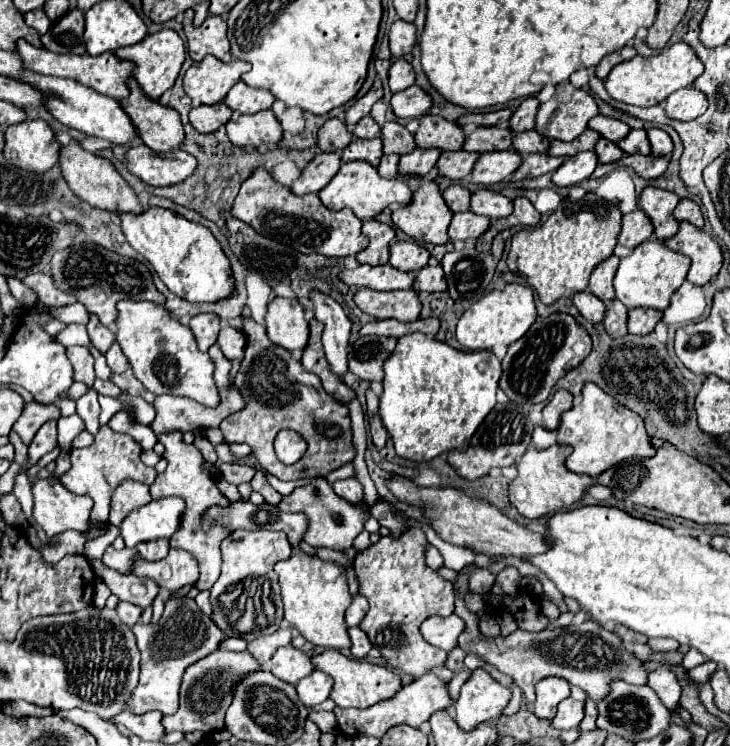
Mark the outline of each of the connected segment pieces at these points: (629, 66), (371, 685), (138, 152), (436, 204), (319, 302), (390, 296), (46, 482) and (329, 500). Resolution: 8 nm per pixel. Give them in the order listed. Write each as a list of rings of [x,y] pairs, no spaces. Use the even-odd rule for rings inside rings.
[[[677,42],[669,46],[667,50],[659,52],[657,56],[633,56],[631,60],[617,64],[613,72],[605,80],[607,92],[625,104],[635,104],[635,106],[653,106],[663,102],[669,94],[675,90],[681,90],[683,86],[691,86],[697,76],[703,74],[703,62],[699,56],[695,56],[695,50],[687,46],[685,42]]]
[[[325,650],[321,654],[315,654],[311,658],[313,666],[325,674],[329,674],[335,684],[331,690],[331,700],[339,706],[339,708],[367,708],[371,704],[377,704],[381,700],[387,700],[391,696],[395,696],[401,688],[401,680],[397,674],[393,674],[389,668],[371,664],[367,660],[353,660],[343,656],[337,650]]]
[[[139,142],[127,152],[127,168],[145,184],[173,186],[187,180],[195,172],[197,160],[183,150],[155,154],[151,148]]]
[[[435,180],[423,182],[413,192],[413,200],[407,206],[393,210],[393,222],[397,228],[415,240],[433,244],[449,242],[447,228],[451,218],[453,212],[447,208]]]
[[[311,290],[309,300],[313,304],[315,318],[325,324],[323,330],[323,346],[327,354],[327,362],[331,370],[339,376],[347,372],[347,344],[349,344],[349,332],[351,332],[351,320],[335,302],[331,296]]]
[[[359,288],[355,294],[355,304],[365,312],[379,320],[395,318],[403,322],[413,322],[421,314],[421,302],[415,290],[393,290],[379,292],[369,288]]]
[[[41,478],[31,486],[33,492],[33,520],[47,536],[65,530],[87,532],[91,528],[89,512],[93,500],[69,492],[57,478]]]
[[[313,478],[311,484],[295,488],[287,498],[279,504],[281,512],[303,512],[309,520],[307,532],[303,534],[303,540],[309,546],[327,546],[333,550],[345,550],[353,544],[355,536],[365,528],[365,520],[369,518],[369,510],[359,508],[345,498],[337,496],[331,484],[325,478]]]

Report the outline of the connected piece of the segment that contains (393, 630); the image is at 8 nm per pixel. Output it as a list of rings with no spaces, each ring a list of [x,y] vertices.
[[[409,532],[399,538],[381,536],[375,544],[357,552],[353,560],[361,594],[371,606],[361,628],[391,668],[413,678],[443,668],[447,662],[447,652],[423,640],[419,624],[430,616],[449,616],[455,609],[453,584],[425,564],[425,544],[425,536],[413,536]]]

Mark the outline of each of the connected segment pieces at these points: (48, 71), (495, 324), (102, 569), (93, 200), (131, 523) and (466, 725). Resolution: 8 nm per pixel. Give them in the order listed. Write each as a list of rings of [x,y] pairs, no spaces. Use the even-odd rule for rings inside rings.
[[[19,40],[15,52],[21,56],[21,62],[27,70],[43,74],[43,76],[59,76],[59,78],[73,78],[77,82],[81,82],[83,86],[89,86],[93,90],[97,90],[99,94],[105,94],[113,100],[123,100],[127,98],[127,80],[131,80],[131,72],[135,70],[135,66],[131,64],[131,60],[119,60],[113,52],[103,52],[103,56],[79,56],[79,54],[55,54],[47,48],[37,48],[31,46],[25,40]]]
[[[507,284],[503,290],[493,290],[475,302],[457,322],[457,340],[469,350],[489,350],[495,344],[517,342],[535,322],[537,310],[533,300],[533,290],[525,284]]]
[[[101,559],[93,560],[91,568],[101,580],[111,588],[119,600],[127,600],[139,608],[149,608],[159,594],[159,586],[151,578],[139,578],[133,574],[121,574],[113,568],[107,568]]]
[[[71,140],[69,144],[61,146],[59,166],[61,166],[63,178],[69,184],[69,188],[73,190],[73,194],[79,196],[81,200],[89,202],[91,206],[111,210],[111,212],[117,212],[117,214],[121,214],[121,212],[143,212],[143,208],[137,202],[137,194],[121,178],[121,174],[115,170],[115,166],[107,158],[85,150],[79,140]]]
[[[161,498],[131,512],[121,522],[121,536],[127,548],[135,548],[139,542],[171,538],[181,522],[185,502],[181,498]]]
[[[483,668],[471,670],[469,680],[461,686],[461,696],[455,702],[455,722],[463,730],[473,730],[481,722],[499,718],[511,700],[511,690],[501,686]]]

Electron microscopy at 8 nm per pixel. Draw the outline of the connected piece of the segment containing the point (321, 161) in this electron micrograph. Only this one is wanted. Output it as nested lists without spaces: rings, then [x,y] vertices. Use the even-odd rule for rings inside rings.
[[[321,152],[317,154],[303,170],[301,178],[291,186],[293,194],[303,196],[311,192],[319,192],[325,188],[331,178],[339,172],[341,168],[341,156],[337,152]]]

